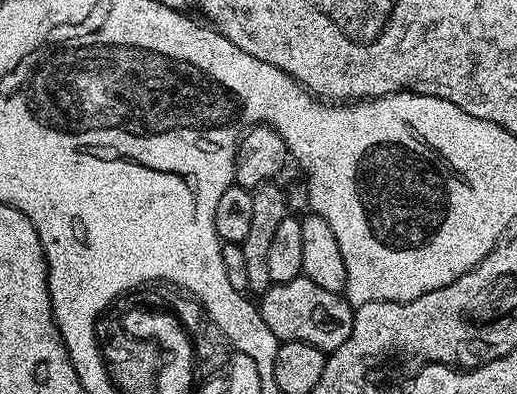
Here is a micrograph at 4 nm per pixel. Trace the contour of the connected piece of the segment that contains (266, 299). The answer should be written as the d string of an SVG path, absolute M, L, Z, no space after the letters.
M299 277L286 282L274 282L266 294L260 295L259 309L263 316L263 324L271 328L271 332L281 342L306 342L315 348L332 352L351 336L354 307L344 297L335 292L327 292L327 288L319 288L307 277Z

